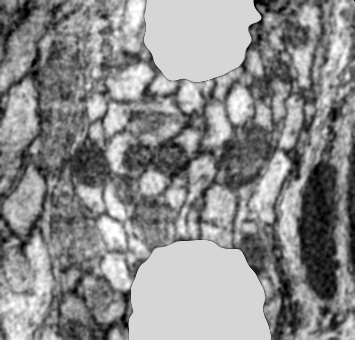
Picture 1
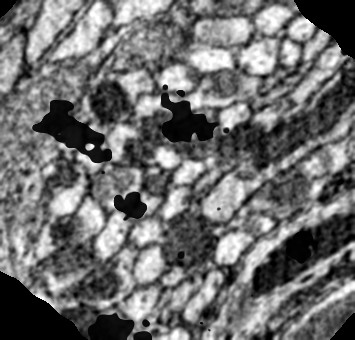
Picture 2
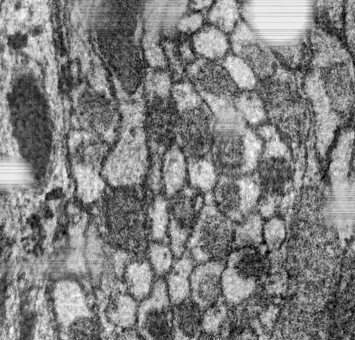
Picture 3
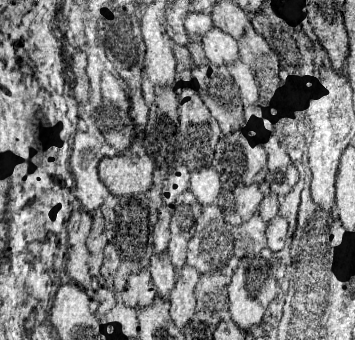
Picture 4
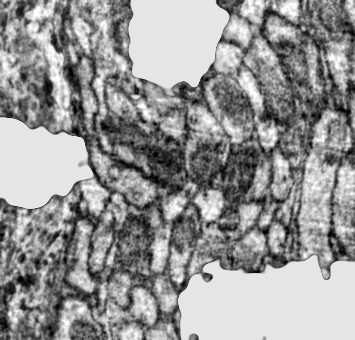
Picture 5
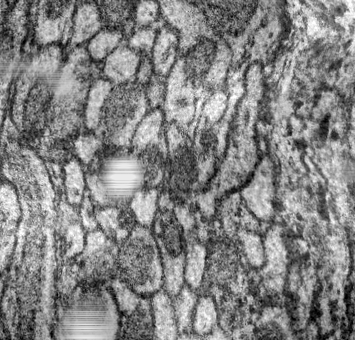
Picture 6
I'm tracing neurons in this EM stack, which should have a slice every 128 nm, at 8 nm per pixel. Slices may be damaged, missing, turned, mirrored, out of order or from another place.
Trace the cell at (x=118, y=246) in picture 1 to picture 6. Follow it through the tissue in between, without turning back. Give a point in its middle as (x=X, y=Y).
(x=86, y=145)

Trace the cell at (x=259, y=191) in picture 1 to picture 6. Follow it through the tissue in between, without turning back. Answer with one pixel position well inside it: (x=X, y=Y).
(x=257, y=196)

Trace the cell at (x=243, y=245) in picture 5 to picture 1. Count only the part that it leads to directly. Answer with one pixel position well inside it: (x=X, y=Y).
(x=117, y=116)

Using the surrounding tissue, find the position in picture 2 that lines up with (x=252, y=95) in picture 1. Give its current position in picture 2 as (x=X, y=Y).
(x=164, y=275)

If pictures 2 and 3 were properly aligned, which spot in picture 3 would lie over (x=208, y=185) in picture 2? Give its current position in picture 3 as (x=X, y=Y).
(x=149, y=150)

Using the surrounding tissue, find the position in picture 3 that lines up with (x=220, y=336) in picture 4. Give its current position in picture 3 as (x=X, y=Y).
(x=213, y=330)

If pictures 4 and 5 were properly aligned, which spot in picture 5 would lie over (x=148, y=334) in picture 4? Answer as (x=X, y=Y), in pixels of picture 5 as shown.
(x=149, y=338)

